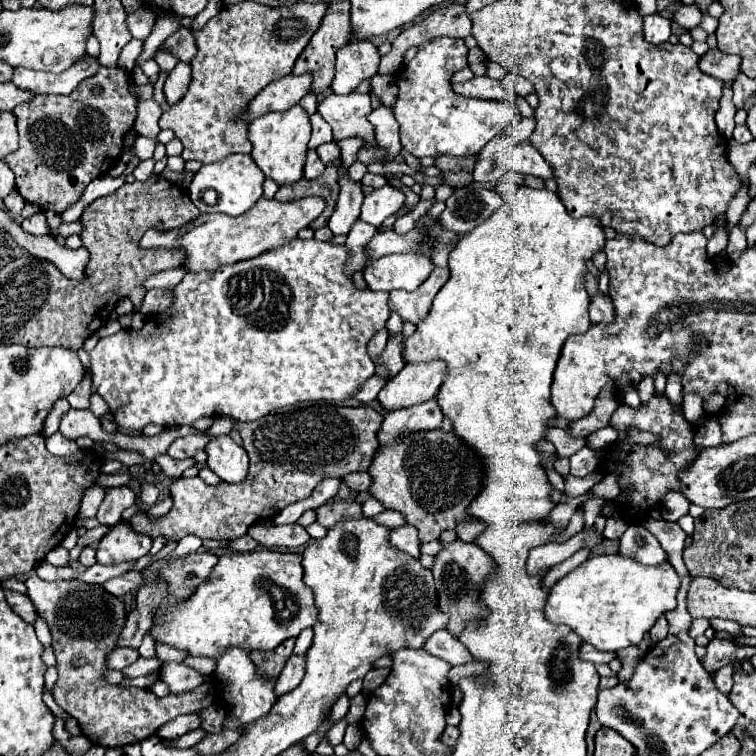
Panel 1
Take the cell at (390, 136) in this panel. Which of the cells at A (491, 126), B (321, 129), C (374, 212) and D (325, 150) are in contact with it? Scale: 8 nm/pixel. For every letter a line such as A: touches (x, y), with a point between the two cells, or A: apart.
A: touches (398, 128)
B: apart
C: apart
D: apart

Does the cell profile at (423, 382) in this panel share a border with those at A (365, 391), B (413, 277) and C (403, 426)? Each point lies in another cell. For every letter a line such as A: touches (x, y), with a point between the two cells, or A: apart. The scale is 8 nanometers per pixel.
A: touches (381, 389)
B: apart
C: touches (411, 405)

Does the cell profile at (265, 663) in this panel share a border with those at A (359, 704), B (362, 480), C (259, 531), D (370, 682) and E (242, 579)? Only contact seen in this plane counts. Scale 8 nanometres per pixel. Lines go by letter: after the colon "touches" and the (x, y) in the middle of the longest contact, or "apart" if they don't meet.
A: apart
B: apart
C: apart
D: apart
E: touches (276, 646)

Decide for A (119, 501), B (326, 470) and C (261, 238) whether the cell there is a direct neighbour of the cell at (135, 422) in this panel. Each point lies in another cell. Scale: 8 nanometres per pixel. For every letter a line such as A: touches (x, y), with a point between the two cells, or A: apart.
A: apart
B: touches (266, 414)
C: touches (243, 259)

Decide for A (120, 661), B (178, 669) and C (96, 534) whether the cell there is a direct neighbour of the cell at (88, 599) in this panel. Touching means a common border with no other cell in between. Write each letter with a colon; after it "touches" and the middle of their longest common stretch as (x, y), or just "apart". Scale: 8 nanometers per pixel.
A: touches (107, 657)
B: touches (187, 691)
C: apart

